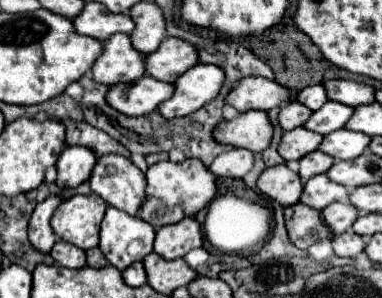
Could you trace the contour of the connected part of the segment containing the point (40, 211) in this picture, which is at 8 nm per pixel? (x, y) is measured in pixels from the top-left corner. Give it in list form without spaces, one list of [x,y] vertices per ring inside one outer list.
[[[49,195],[43,203],[39,203],[31,215],[29,223],[29,241],[35,249],[49,253],[57,241],[57,235],[51,227],[53,211],[63,203],[61,195]]]

